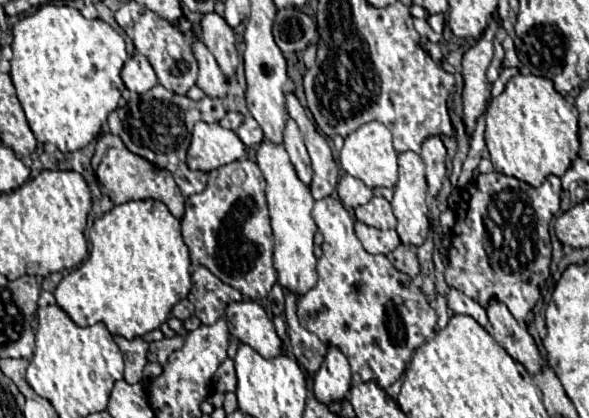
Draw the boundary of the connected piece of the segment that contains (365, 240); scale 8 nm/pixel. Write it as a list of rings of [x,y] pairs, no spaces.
[[[356,221],[354,231],[356,231],[358,239],[362,241],[362,245],[364,245],[364,249],[368,253],[388,255],[392,249],[396,249],[400,245],[400,237],[398,237],[398,233],[394,229],[382,231],[382,229],[376,229],[376,227],[368,227],[362,221]]]

